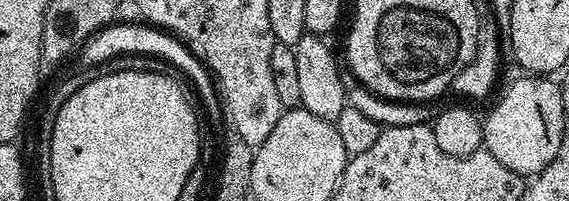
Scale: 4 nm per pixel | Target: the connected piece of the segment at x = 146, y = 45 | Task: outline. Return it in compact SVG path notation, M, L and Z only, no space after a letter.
M116 22L107 25L101 31L92 36L86 44L82 45L80 54L87 64L99 64L111 58L117 58L125 54L131 56L133 54L151 54L157 56L171 65L175 66L179 71L183 72L194 84L201 102L207 112L208 118L213 122L220 123L222 121L222 108L219 104L219 98L214 88L214 81L210 71L202 61L196 59L194 55L188 50L187 46L183 44L178 37L172 36L171 33L148 25L143 22L133 24L127 22Z

